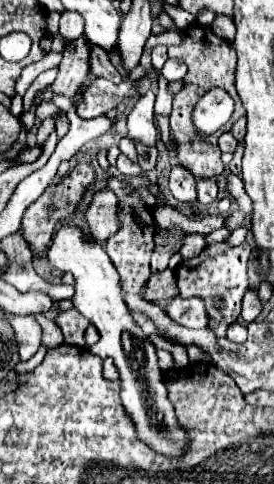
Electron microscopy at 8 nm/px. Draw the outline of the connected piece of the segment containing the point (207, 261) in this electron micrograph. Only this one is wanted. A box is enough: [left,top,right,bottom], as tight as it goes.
[176,242,250,336]

